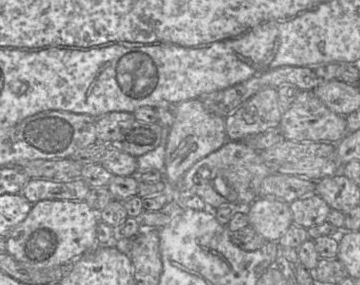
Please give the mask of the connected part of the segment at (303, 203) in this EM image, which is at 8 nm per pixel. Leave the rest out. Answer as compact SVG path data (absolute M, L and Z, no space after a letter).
M312 193L289 203L293 223L306 229L327 221L330 206L317 194Z

